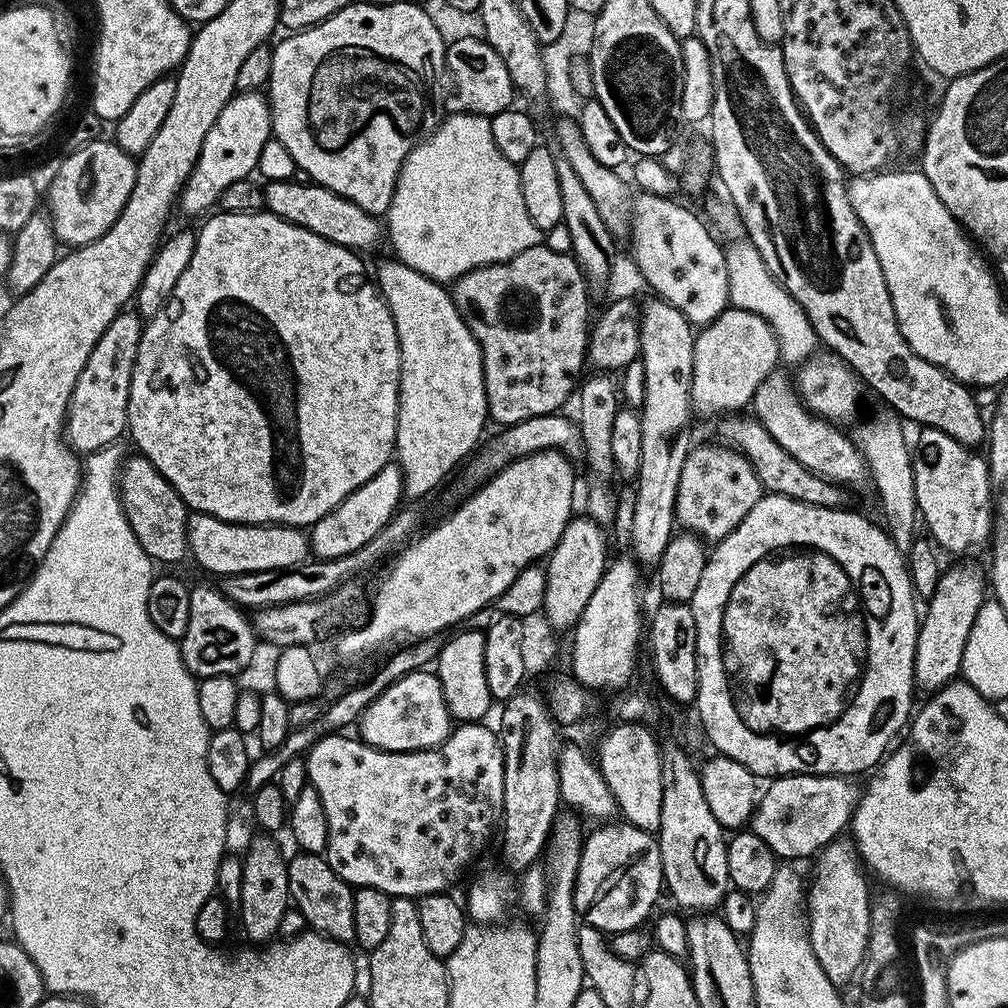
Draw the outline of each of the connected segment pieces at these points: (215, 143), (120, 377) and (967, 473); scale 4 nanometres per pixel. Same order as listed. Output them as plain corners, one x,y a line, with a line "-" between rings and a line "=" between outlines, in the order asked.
260,92
233,95
222,114
218,114
218,122
210,126
206,142
202,142
198,162
192,167
192,173
180,193
179,211
184,211
188,216
196,216
199,212
207,213
215,209
219,205
220,195
226,189
234,186
234,182
249,179
256,172
258,154
262,154
262,146
266,146
270,139
273,139
272,110
268,107
267,99
=
135,311
118,313
114,322
106,326
102,338
90,350
82,374
74,386
74,394
68,403
66,439
68,447
77,454
91,454
111,448
128,426
130,402
130,378
134,374
134,362
138,358
138,342
144,333
145,321
=
927,426
919,429
920,437
911,449
912,477
916,491
916,506
919,515
924,515
928,523
931,539
941,549
948,552
972,552
989,543
994,536
994,489
992,478
988,474
988,462
979,451
973,450
967,444
960,444
950,434
937,428

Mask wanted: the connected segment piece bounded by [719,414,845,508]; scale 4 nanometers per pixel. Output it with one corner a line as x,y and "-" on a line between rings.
728,414
720,422
719,443
723,447
740,452
752,463
765,493
794,498
798,502
806,502
810,506
819,508
838,508
845,503
843,501
845,489
841,485
835,480
827,480
814,474
814,470
802,466
802,462
798,462
794,454
786,454
786,450
778,446
776,439
766,430
766,426
760,424
755,415

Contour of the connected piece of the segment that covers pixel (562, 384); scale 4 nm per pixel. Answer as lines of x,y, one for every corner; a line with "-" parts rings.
538,243
501,264
487,264
485,268
470,270
454,281
450,291
452,301
464,315
466,326
470,326
482,350
488,414
493,421
497,420
500,426
511,426
542,414
559,413
563,409
560,407
571,396
573,399
581,379
580,371
586,368
590,335
590,289
584,283
584,274
576,265
575,256
555,252
543,243

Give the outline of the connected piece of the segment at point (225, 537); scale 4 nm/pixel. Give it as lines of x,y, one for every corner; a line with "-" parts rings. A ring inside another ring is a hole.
192,512
188,518
188,551
216,578
250,574
252,571
299,569
309,559
307,531
283,524
231,524
205,512

